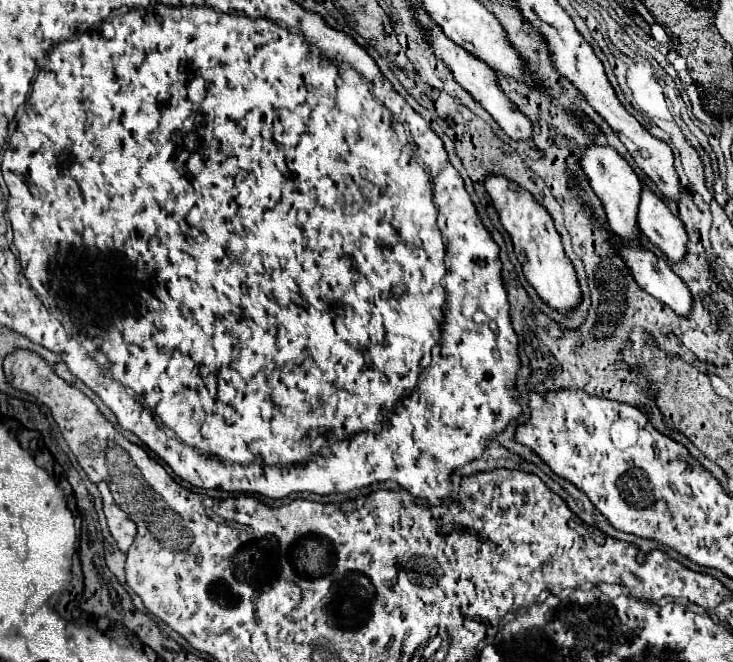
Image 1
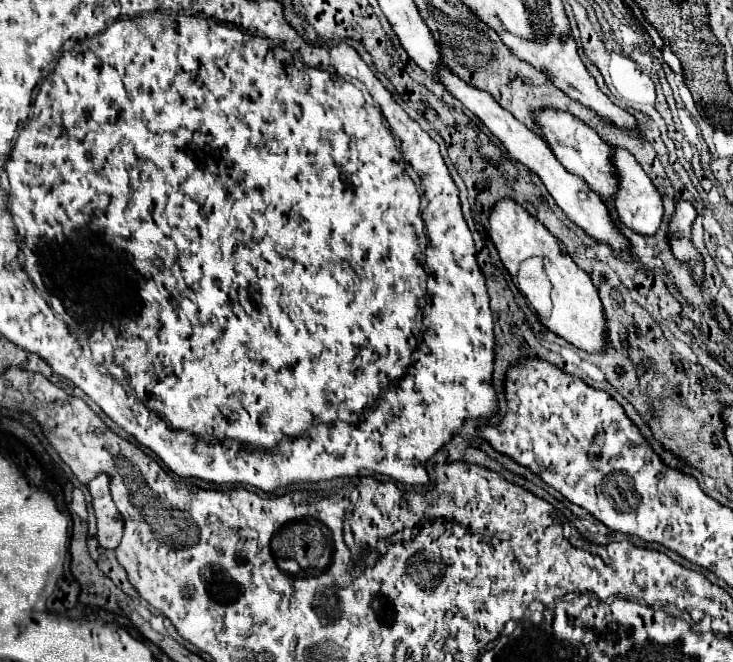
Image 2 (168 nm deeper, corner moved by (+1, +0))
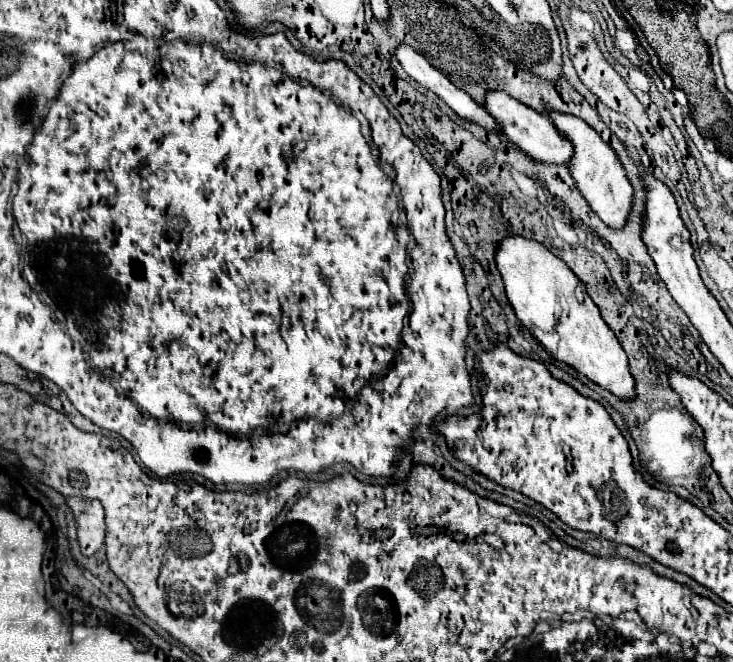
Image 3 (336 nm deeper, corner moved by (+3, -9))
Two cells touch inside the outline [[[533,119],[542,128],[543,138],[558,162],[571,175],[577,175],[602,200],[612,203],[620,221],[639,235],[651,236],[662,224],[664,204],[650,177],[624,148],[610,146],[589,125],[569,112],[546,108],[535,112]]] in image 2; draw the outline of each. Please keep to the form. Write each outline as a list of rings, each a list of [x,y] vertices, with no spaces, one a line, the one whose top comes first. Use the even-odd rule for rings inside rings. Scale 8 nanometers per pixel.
[[[546,108],[535,112],[533,119],[542,128],[543,138],[566,171],[577,175],[602,200],[613,204],[615,193],[619,189],[619,175],[615,172],[612,158],[613,146],[603,141],[594,129],[569,112]]]
[[[615,147],[612,150],[612,158],[615,172],[619,175],[619,189],[615,193],[613,207],[620,221],[639,235],[651,236],[662,224],[664,219],[664,204],[661,194],[658,193],[650,177],[642,170],[642,166],[636,162],[635,157],[624,148]]]

